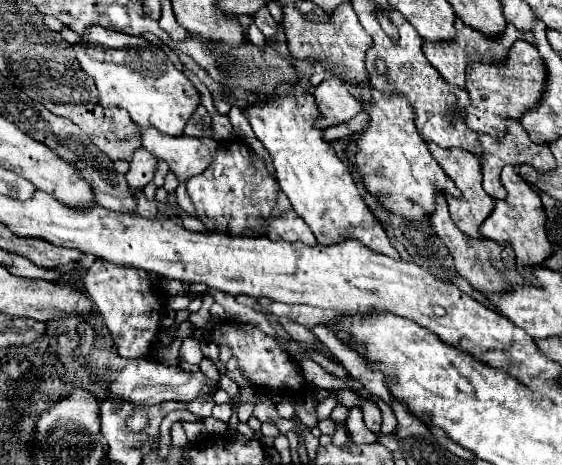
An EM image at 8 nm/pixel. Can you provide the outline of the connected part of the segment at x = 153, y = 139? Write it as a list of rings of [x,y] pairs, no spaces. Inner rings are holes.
[[[140,127],[140,139],[146,151],[150,151],[152,155],[168,163],[168,167],[178,175],[178,181],[186,181],[188,177],[202,173],[208,167],[208,163],[212,163],[212,157],[216,151],[216,141],[210,137],[186,137],[186,135],[170,137],[156,131],[154,127]]]

